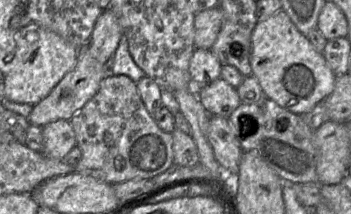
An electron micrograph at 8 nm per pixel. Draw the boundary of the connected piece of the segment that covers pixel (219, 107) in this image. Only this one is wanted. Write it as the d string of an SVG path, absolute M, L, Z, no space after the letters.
M222 78L201 85L198 99L211 116L229 117L241 104L236 88Z

